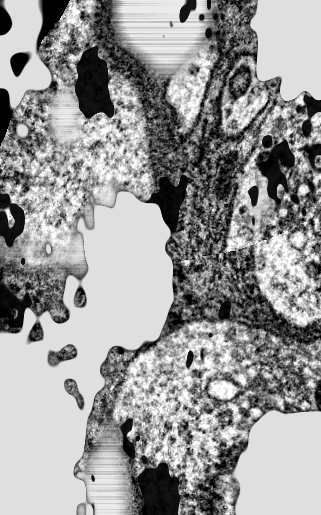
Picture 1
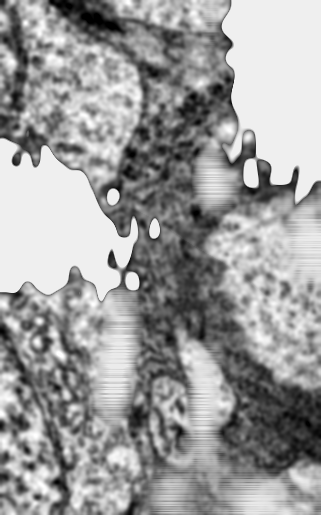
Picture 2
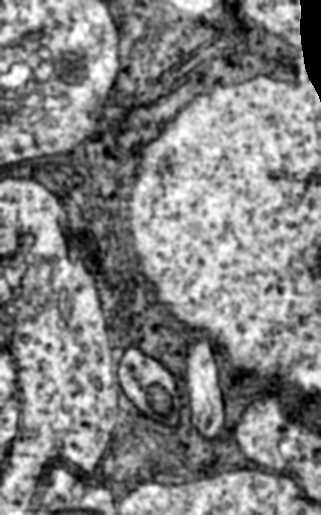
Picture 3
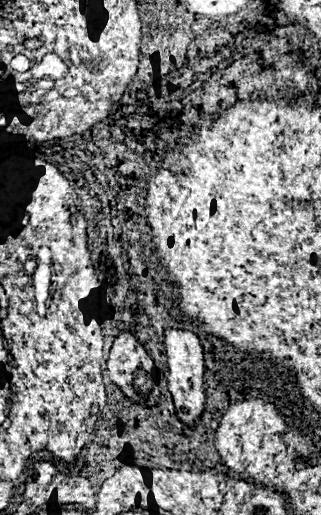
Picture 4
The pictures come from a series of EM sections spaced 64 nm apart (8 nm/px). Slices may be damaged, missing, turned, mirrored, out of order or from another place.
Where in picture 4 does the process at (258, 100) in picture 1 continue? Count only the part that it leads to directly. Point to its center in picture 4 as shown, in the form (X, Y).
(129, 353)

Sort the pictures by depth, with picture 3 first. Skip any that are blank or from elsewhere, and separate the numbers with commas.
3, 4, 1, 2

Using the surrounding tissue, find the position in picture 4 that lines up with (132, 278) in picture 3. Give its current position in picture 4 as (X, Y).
(132, 266)

